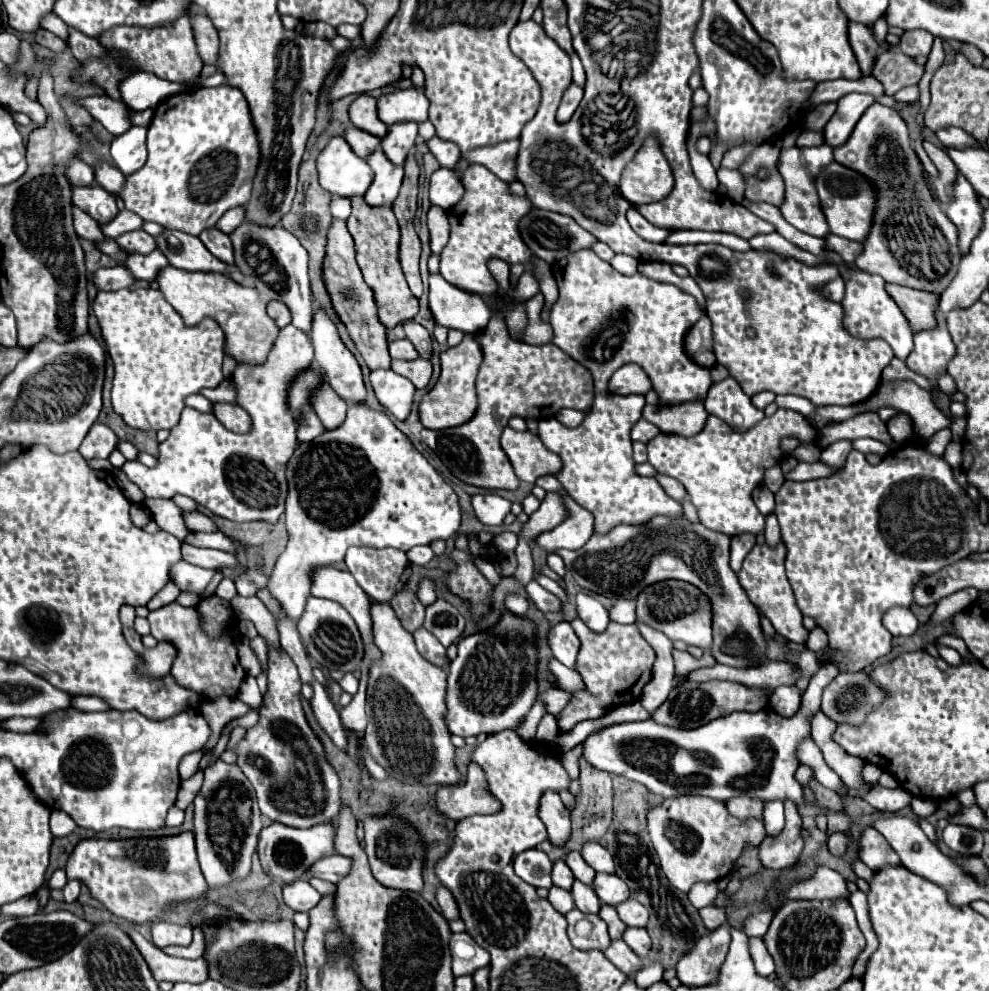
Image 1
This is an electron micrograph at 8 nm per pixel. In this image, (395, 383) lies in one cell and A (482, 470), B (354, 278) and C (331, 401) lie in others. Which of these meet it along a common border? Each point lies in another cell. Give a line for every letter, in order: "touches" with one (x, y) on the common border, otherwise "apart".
A: apart
B: touches (381, 369)
C: apart

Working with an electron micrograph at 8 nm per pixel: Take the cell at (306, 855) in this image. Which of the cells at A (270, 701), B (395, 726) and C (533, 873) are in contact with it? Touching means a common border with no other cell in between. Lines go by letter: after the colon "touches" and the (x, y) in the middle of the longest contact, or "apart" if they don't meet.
A: touches (297, 827)
B: apart
C: apart

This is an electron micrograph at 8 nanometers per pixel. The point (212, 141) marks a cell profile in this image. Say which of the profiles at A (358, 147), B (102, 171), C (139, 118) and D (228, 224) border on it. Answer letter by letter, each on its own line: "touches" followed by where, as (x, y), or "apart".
A: apart
B: touches (123, 185)
C: touches (151, 118)
D: touches (226, 211)

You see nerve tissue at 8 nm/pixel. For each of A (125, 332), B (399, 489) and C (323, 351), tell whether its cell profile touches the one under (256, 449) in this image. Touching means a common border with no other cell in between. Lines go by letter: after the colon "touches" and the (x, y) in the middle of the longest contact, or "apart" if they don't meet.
A: touches (178, 420)
B: touches (286, 480)
C: touches (310, 340)

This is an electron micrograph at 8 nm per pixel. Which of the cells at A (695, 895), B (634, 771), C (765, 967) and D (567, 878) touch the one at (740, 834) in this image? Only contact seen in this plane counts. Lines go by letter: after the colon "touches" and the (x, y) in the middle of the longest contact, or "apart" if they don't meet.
A: touches (703, 882)
B: touches (696, 795)
C: apart
D: apart

